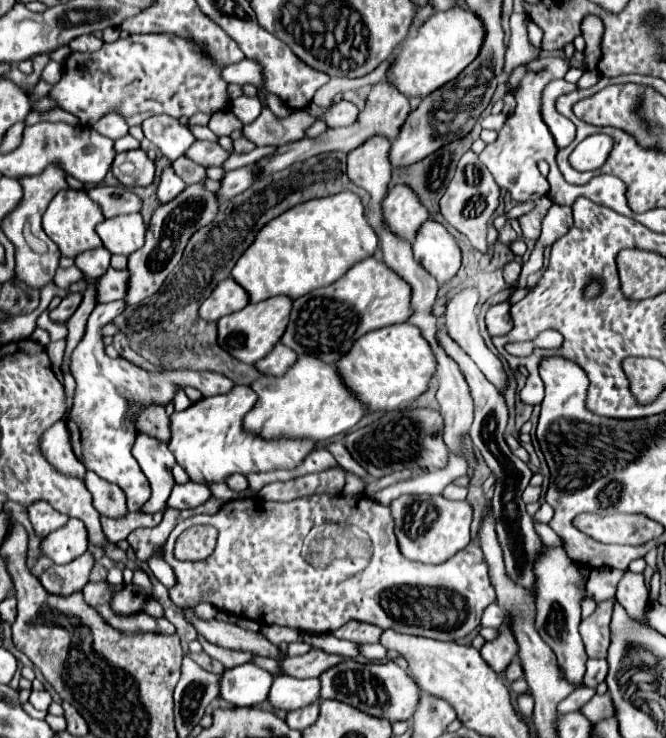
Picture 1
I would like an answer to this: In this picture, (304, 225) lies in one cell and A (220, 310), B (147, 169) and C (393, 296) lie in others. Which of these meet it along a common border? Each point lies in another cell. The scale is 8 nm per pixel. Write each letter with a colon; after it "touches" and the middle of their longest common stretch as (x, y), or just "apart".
A: touches (241, 287)
B: apart
C: touches (335, 280)

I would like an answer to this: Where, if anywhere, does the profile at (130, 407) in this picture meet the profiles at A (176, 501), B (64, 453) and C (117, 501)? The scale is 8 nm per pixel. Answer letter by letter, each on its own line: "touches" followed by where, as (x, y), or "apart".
A: apart
B: touches (72, 447)
C: touches (113, 483)

